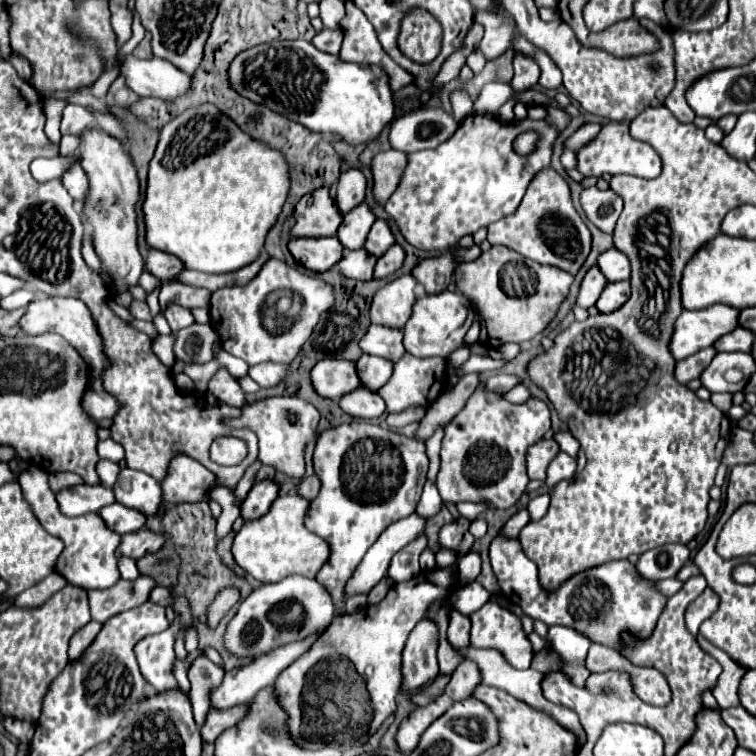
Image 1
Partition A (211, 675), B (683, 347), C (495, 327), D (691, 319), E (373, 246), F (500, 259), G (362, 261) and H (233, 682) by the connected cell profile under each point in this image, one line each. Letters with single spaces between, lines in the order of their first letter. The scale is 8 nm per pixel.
A
B D
C F
E
G
H

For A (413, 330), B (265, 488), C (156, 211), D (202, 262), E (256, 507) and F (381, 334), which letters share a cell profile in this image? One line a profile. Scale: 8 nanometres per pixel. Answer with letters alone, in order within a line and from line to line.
A
B E
C D
F

